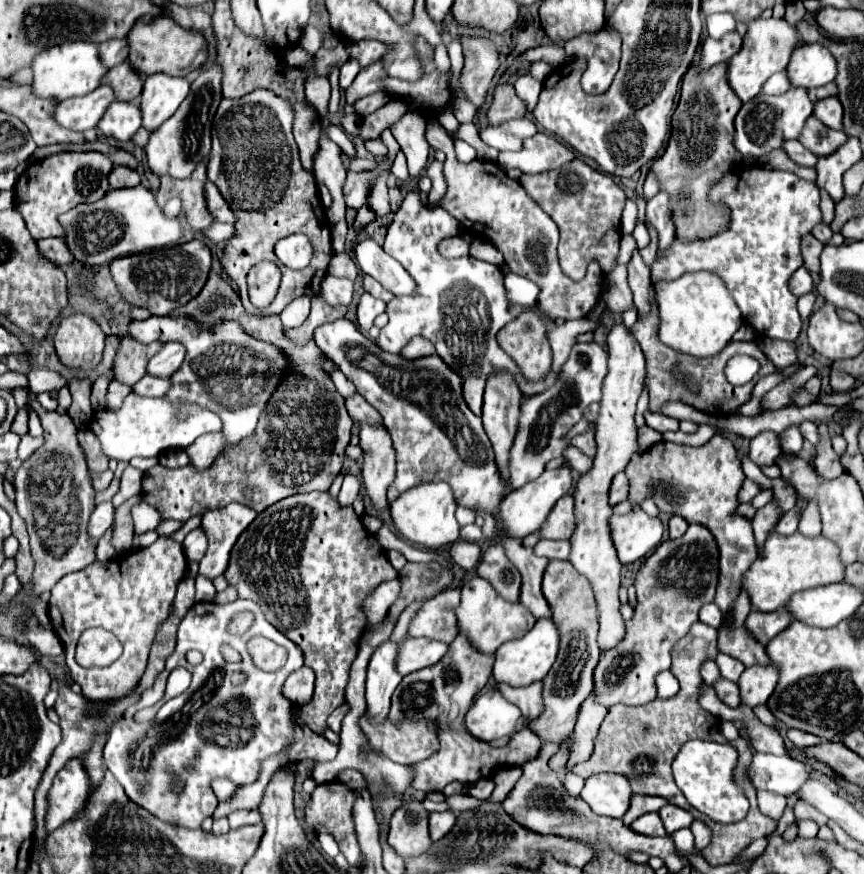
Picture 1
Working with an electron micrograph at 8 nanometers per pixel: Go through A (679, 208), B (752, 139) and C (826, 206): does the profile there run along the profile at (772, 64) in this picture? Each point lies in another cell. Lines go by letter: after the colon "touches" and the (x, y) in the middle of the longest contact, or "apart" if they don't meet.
A: touches (729, 84)
B: touches (752, 98)
C: apart

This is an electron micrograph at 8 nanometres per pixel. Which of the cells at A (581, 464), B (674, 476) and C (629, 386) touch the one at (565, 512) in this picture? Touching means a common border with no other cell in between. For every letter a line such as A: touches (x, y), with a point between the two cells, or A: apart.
A: apart
B: apart
C: touches (574, 515)

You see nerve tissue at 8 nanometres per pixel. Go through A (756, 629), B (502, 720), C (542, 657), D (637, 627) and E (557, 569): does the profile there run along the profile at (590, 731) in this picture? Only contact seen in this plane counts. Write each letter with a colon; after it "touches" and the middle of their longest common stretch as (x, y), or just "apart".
A: apart
B: apart
C: apart
D: touches (599, 701)
E: touches (577, 712)

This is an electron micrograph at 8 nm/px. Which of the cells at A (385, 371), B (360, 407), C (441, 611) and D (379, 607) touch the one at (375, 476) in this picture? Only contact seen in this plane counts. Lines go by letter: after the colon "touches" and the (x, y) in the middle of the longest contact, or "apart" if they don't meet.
A: touches (394, 461)
B: touches (370, 423)
C: apart
D: apart

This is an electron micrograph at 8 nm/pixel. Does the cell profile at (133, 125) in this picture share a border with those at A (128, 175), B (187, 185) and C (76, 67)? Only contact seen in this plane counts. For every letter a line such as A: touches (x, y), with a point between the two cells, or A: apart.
A: apart
B: apart
C: apart

